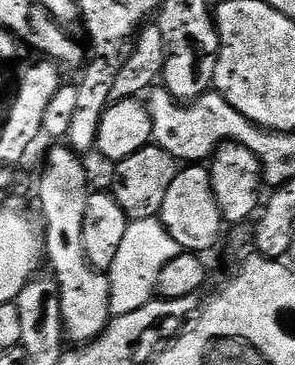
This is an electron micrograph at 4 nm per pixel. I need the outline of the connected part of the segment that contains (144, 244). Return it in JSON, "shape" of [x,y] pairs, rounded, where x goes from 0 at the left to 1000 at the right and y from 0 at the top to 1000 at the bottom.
{"shape":[[[495,597],[461,608],[434,605],[424,649],[397,679],[397,701],[376,737],[359,742],[369,767],[369,833],[380,863],[451,855],[461,844],[492,844],[512,819],[529,814],[532,767],[559,723],[586,712],[586,701],[614,693],[614,677],[586,647],[553,622],[539,597]]]}

